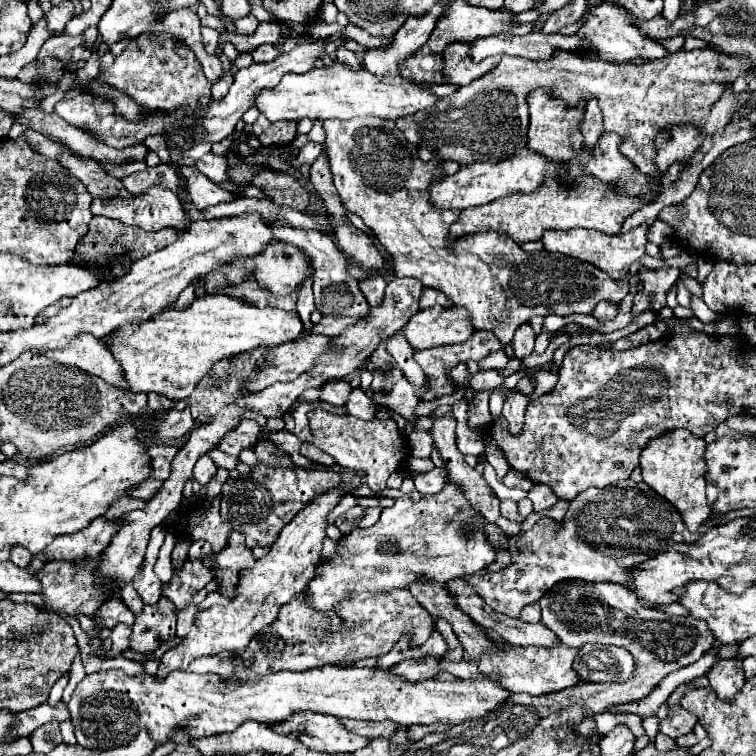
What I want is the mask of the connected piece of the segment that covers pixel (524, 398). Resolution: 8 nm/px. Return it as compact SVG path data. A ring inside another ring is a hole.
M496 389L504 399L504 409L502 409L502 415L506 417L506 421L510 423L510 429L512 431L520 431L522 429L522 423L524 423L524 411L530 403L530 395L518 391L518 389Z

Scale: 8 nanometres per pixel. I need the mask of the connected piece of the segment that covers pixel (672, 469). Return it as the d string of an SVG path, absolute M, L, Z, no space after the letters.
M686 429L666 431L648 441L640 455L642 479L648 487L652 487L658 495L668 499L680 513L688 527L688 531L698 531L698 527L710 517L710 505L706 501L706 481L704 481L704 463L702 455L706 449L706 441L702 437L692 435Z

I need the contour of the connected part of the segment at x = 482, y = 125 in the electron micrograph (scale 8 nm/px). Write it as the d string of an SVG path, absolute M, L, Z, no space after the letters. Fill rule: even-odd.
M692 49L666 53L662 59L652 59L642 63L640 67L632 67L630 63L604 63L604 61L586 61L568 51L554 51L550 59L544 61L526 61L520 57L502 57L496 69L480 77L478 81L456 89L452 97L440 97L436 105L428 107L428 111L418 111L416 115L406 115L396 119L396 127L404 133L406 141L418 147L418 155L422 161L430 161L434 155L440 159L450 159L460 165L468 165L474 161L498 163L510 159L518 151L526 147L526 131L528 131L528 93L538 87L552 89L554 97L564 101L568 107L576 107L580 101L588 103L590 99L600 101L600 109L604 115L604 131L614 131L622 137L620 153L626 155L642 173L650 175L654 171L654 135L658 135L658 127L666 127L666 123L702 123L708 115L710 107L724 93L724 83L734 83L736 77L742 77L750 67L754 67L744 57L728 57L716 49Z

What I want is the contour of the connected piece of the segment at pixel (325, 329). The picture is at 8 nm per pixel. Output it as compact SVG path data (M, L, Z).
M324 317L324 321L313 325L310 329L311 334L324 334L324 335L338 335L342 333L342 329L354 325L352 319L334 319L334 317Z

